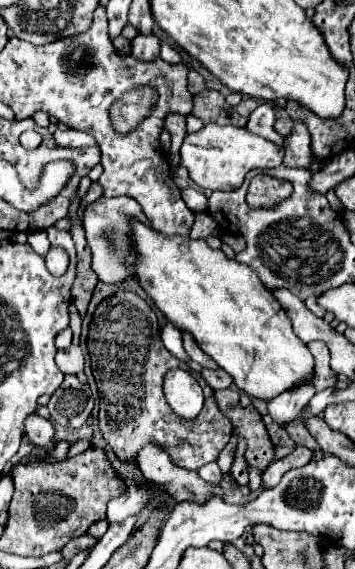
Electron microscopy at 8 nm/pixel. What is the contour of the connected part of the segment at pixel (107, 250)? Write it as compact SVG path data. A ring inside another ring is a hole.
M100 197L98 201L94 201L92 205L88 205L84 209L84 219L82 219L82 227L86 231L86 239L88 239L88 247L92 249L92 269L98 275L98 279L102 283L114 283L120 285L128 279L134 279L134 271L132 265L126 263L128 255L128 247L132 247L132 219L138 221L146 221L146 215L142 213L142 207L130 199L130 197Z

